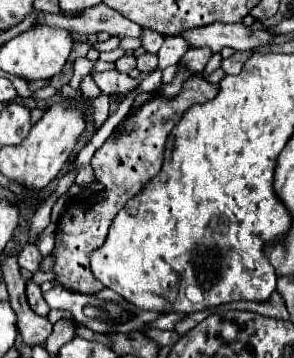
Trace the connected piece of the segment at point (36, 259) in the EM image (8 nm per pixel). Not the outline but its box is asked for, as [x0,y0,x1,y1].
[18,243,42,273]

